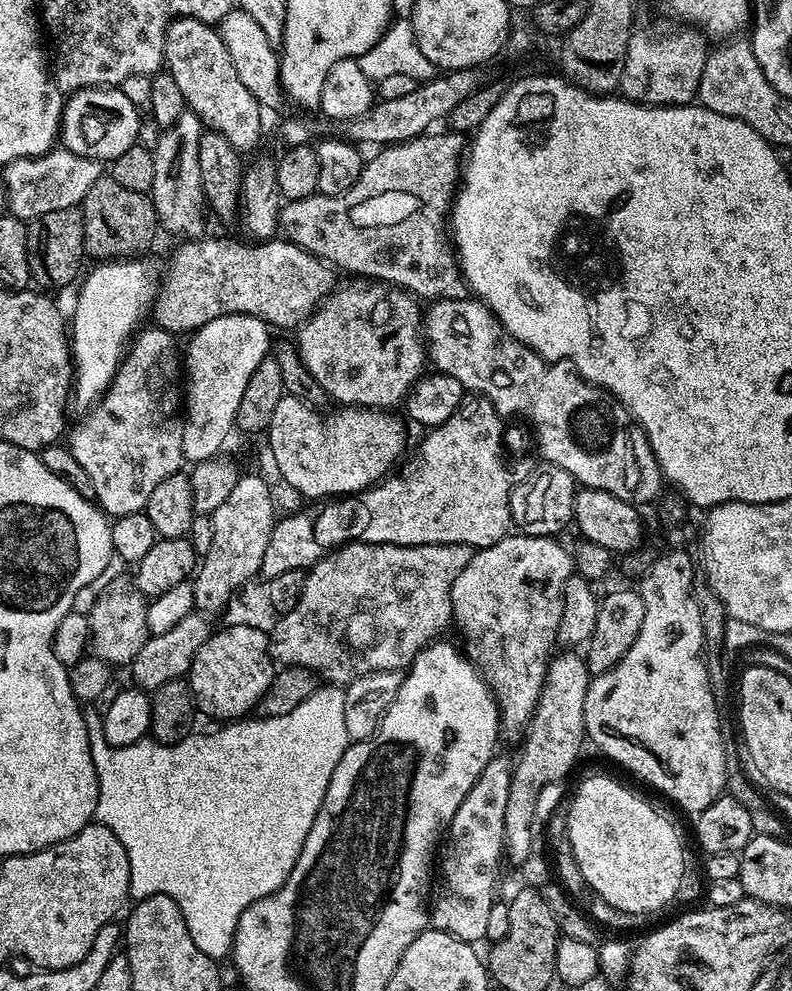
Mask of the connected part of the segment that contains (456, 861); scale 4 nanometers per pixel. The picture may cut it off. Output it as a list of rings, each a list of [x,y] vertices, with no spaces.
[[[503,752],[493,756],[449,821],[442,844],[442,864],[438,866],[439,878],[430,906],[430,924],[435,931],[449,933],[471,944],[484,940],[490,906],[496,898],[494,884],[500,856],[502,860],[504,852],[506,803],[513,763],[513,759]]]

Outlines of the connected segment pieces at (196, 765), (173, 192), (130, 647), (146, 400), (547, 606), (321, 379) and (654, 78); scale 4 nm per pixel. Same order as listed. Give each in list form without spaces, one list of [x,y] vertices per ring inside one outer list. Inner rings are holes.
[[[340,686],[317,687],[306,702],[298,702],[290,714],[278,714],[278,718],[241,718],[235,722],[225,723],[217,732],[193,734],[176,744],[162,744],[158,740],[145,738],[130,746],[115,748],[106,742],[104,737],[104,721],[99,711],[84,712],[84,721],[88,731],[90,754],[94,758],[94,770],[98,774],[98,806],[95,819],[105,824],[114,834],[118,834],[118,842],[126,850],[126,858],[130,862],[130,886],[128,891],[133,901],[145,900],[154,894],[166,894],[178,902],[178,910],[182,910],[182,918],[186,918],[186,930],[190,930],[190,938],[194,938],[194,946],[202,950],[210,959],[223,961],[232,951],[236,923],[238,918],[254,902],[274,894],[286,882],[290,870],[298,862],[298,854],[302,854],[302,846],[306,842],[306,834],[310,834],[310,826],[314,826],[314,818],[326,798],[326,790],[330,786],[330,778],[334,774],[334,766],[348,749],[349,738],[346,734],[346,702],[344,688]]]
[[[185,110],[174,126],[163,129],[158,138],[158,148],[152,152],[154,158],[154,186],[151,190],[152,205],[156,208],[156,219],[168,232],[179,238],[196,238],[204,228],[206,201],[202,187],[202,174],[198,170],[198,142],[204,133],[203,122],[198,114]]]
[[[127,575],[114,578],[114,582],[110,582],[110,586],[106,586],[102,594],[98,594],[98,602],[94,602],[92,611],[87,613],[92,631],[91,655],[105,660],[109,666],[131,665],[132,659],[138,654],[138,650],[142,650],[150,635],[146,626],[148,601],[149,597],[138,590],[135,579]]]
[[[159,326],[137,331],[120,361],[112,384],[97,404],[83,413],[84,421],[67,437],[66,443],[82,470],[90,474],[94,500],[109,517],[143,512],[150,494],[170,474],[181,471],[186,461],[182,450],[182,352],[176,349],[177,337]]]
[[[509,534],[503,536],[498,542],[494,542],[490,546],[473,551],[470,562],[466,562],[466,570],[462,570],[462,574],[458,574],[458,578],[454,578],[454,586],[452,587],[452,619],[455,627],[460,627],[460,632],[465,636],[463,651],[469,660],[476,665],[476,671],[483,676],[488,684],[488,689],[496,698],[496,703],[500,705],[500,726],[505,733],[517,732],[523,733],[527,729],[532,715],[536,713],[536,703],[540,697],[541,690],[544,689],[544,675],[548,673],[548,661],[553,655],[554,649],[557,647],[556,635],[559,630],[559,622],[562,619],[563,610],[563,588],[566,586],[567,579],[574,573],[573,553],[567,548],[564,549],[560,545],[559,539],[550,536],[525,536],[523,534]]]
[[[376,282],[365,284],[368,284],[365,288],[360,284],[352,284],[349,288],[340,286],[332,291],[320,307],[300,325],[295,333],[297,336],[294,337],[294,345],[310,374],[337,405],[392,410],[395,409],[395,404],[403,405],[407,401],[408,391],[426,372],[426,337],[421,328],[422,308],[420,312],[416,305],[419,303],[407,291],[389,290]]]
[[[652,20],[633,27],[618,89],[623,99],[649,106],[690,104],[697,99],[710,51],[709,41],[699,28],[668,20]]]

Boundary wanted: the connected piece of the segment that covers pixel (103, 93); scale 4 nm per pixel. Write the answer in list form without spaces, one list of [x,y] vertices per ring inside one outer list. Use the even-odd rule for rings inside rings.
[[[105,86],[103,88],[82,88],[71,93],[64,102],[64,119],[59,139],[63,147],[76,155],[99,162],[111,162],[118,158],[118,154],[126,154],[130,146],[134,146],[138,138],[139,124],[142,119],[141,109],[119,87]]]

